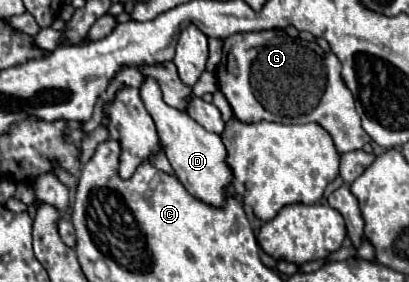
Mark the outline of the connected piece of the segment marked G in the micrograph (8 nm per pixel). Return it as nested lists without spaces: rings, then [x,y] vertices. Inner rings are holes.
[[[284,30],[234,34],[226,38],[216,80],[234,116],[242,122],[316,122],[332,136],[338,154],[362,150],[370,142],[370,136],[360,126],[354,96],[340,76],[340,60],[334,54],[326,54],[318,44],[290,38]]]

